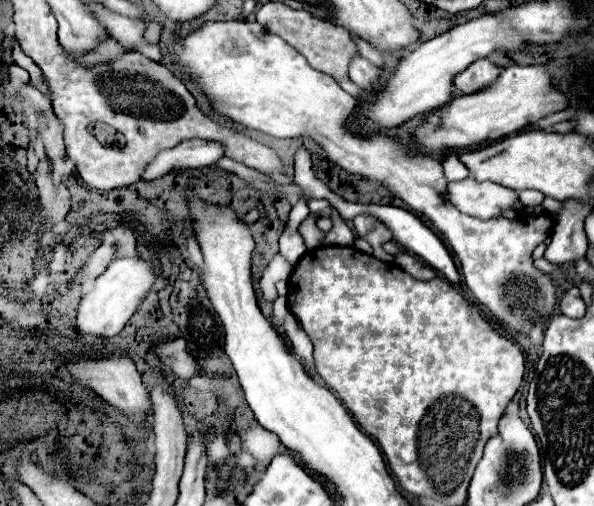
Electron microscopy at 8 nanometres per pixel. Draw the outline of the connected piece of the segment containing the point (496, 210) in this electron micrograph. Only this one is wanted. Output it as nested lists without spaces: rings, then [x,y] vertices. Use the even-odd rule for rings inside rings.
[[[466,178],[460,182],[448,182],[448,200],[464,214],[488,220],[500,216],[504,210],[512,210],[516,192],[494,182],[478,182]]]

